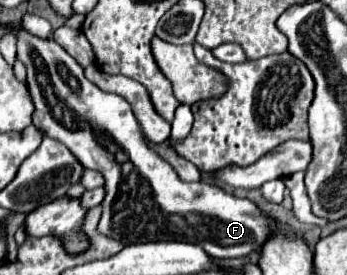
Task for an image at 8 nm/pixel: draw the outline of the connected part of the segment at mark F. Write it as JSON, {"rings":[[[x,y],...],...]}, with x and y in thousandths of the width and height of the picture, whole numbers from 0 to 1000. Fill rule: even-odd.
{"rings":[[[55,98],[49,215],[78,244],[84,331],[101,375],[95,455],[118,469],[135,498],[176,513],[245,615],[274,615],[303,644],[303,724],[291,738],[297,775],[280,818],[280,840],[291,855],[308,855],[360,891],[424,876],[568,884],[620,942],[706,935],[723,913],[752,913],[752,898],[793,855],[804,804],[758,775],[729,731],[677,716],[637,680],[602,665],[527,665],[499,622],[499,607],[424,535],[406,462],[378,404],[378,382],[354,353],[331,338],[303,338],[262,295],[251,295],[239,273],[239,244],[170,156],[159,156],[159,142],[101,135],[72,98]],[[205,280],[222,287],[222,324],[210,324]]]}

